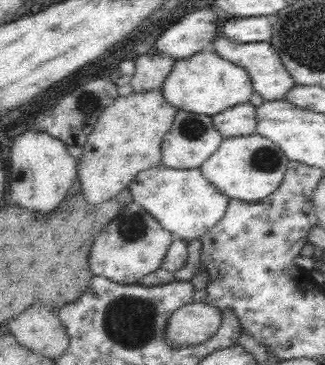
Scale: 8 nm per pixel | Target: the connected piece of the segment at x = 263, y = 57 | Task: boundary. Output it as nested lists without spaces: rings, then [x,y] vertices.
[[[220,33],[212,41],[210,47],[212,51],[216,52],[220,57],[242,66],[250,76],[253,91],[258,93],[266,101],[275,101],[285,99],[286,93],[289,93],[291,87],[296,86],[293,82],[289,71],[281,62],[280,56],[275,49],[272,49],[270,43],[266,41],[238,43],[226,38],[224,34]]]

